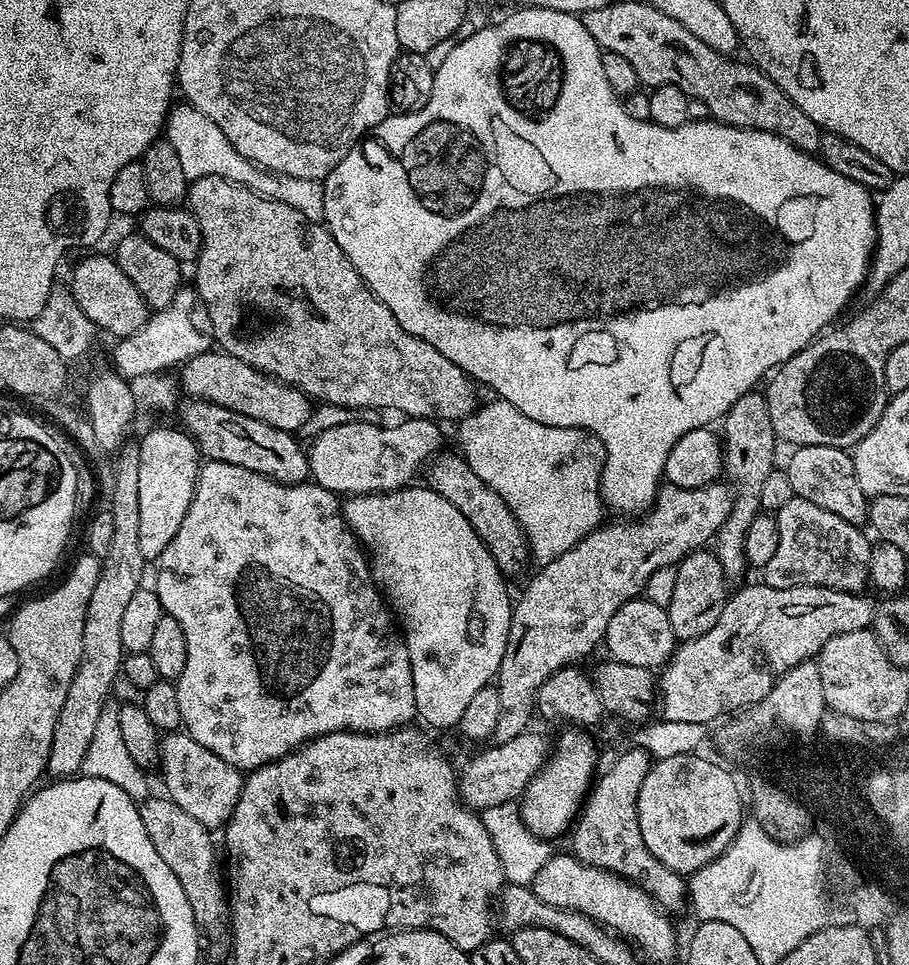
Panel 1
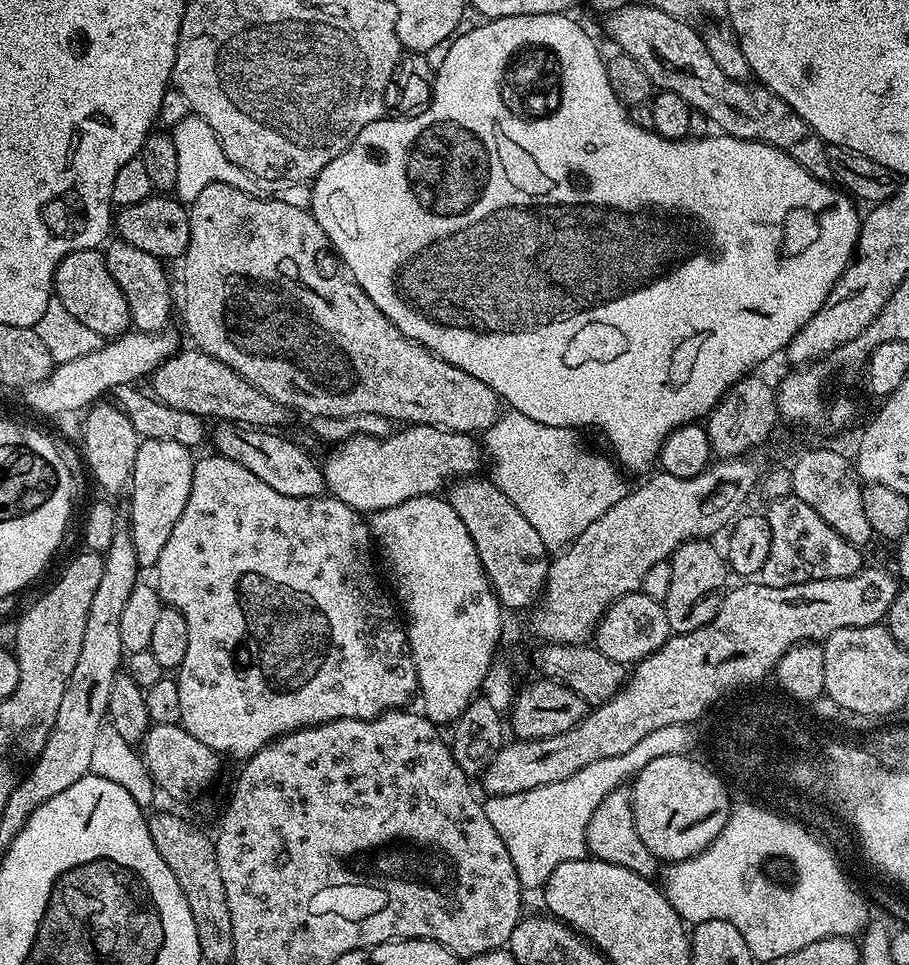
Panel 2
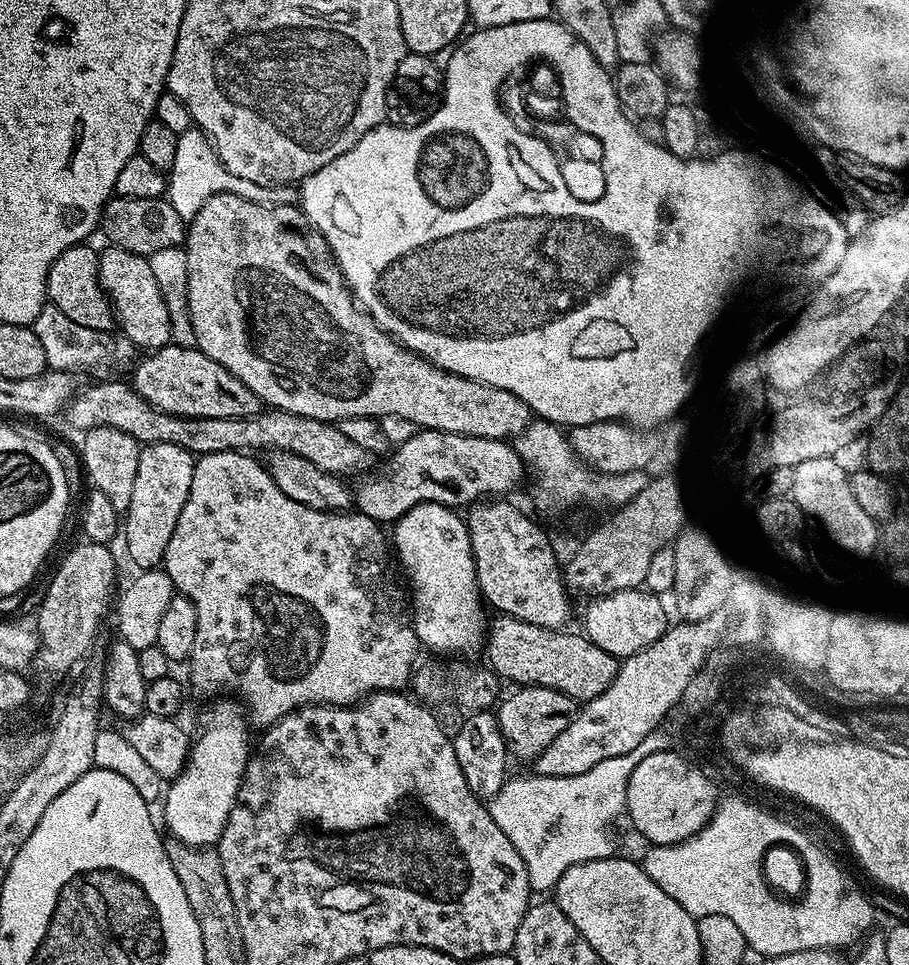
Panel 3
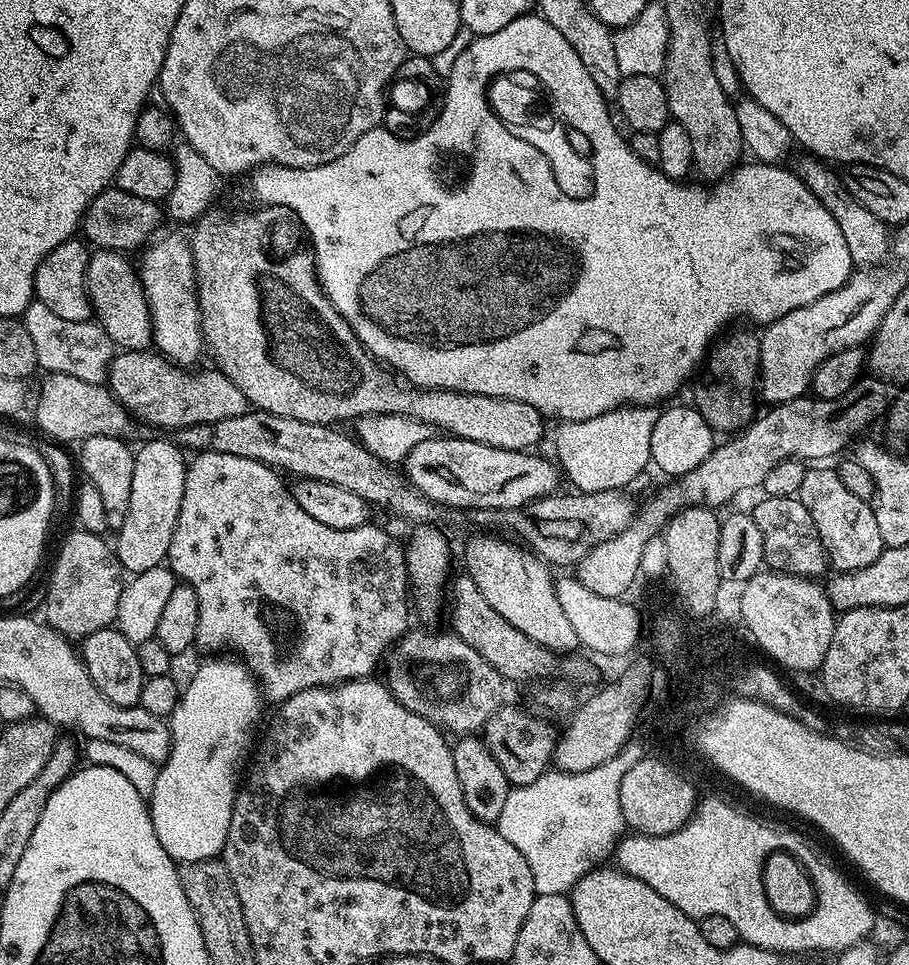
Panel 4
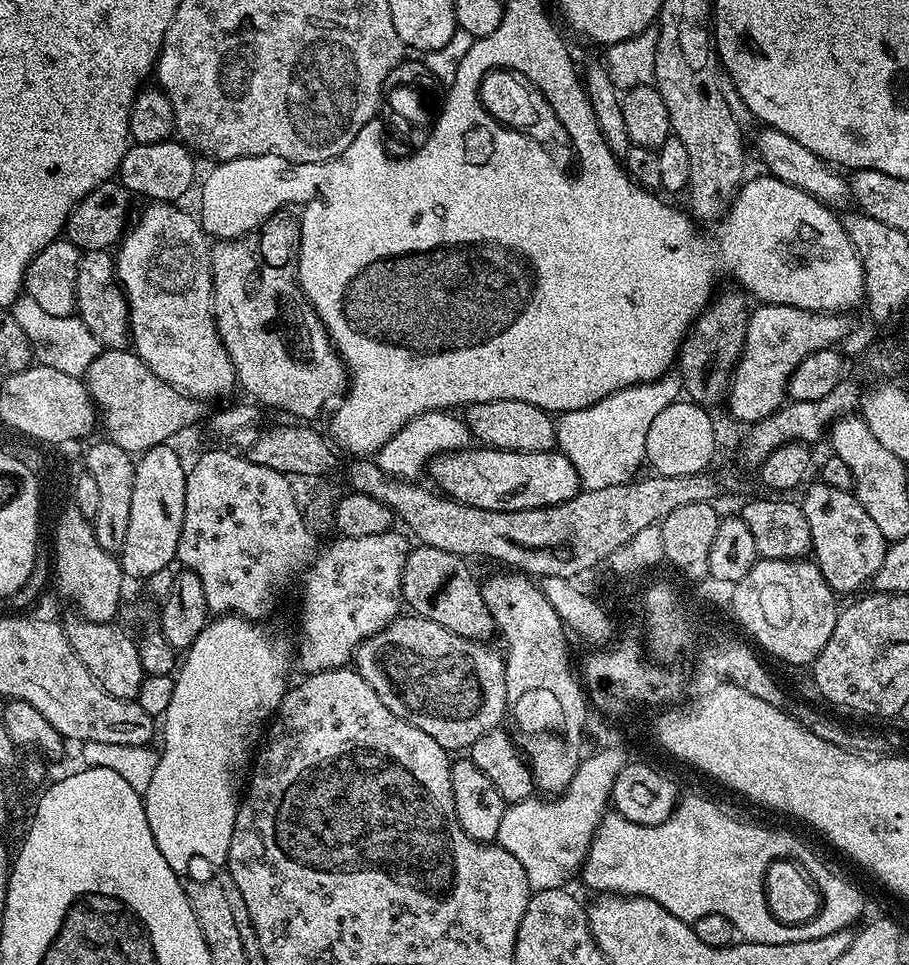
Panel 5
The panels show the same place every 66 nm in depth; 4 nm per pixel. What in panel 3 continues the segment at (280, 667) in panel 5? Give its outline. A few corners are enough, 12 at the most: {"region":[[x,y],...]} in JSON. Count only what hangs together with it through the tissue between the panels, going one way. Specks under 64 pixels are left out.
{"region":[[220,704],[162,796],[167,835],[220,839],[248,765],[241,709]]}

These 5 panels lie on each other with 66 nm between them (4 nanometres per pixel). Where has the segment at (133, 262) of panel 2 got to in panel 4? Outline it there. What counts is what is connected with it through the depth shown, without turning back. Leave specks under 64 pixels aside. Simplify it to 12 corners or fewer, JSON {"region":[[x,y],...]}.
{"region":[[95,249],[84,285],[94,320],[117,349],[153,347],[139,271]]}

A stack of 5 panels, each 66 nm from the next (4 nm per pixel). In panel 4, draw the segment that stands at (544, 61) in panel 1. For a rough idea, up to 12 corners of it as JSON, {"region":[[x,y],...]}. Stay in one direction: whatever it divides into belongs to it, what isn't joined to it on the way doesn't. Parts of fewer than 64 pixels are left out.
{"region":[[491,73],[484,112],[548,164],[556,188],[590,190],[592,136],[548,80]]}

